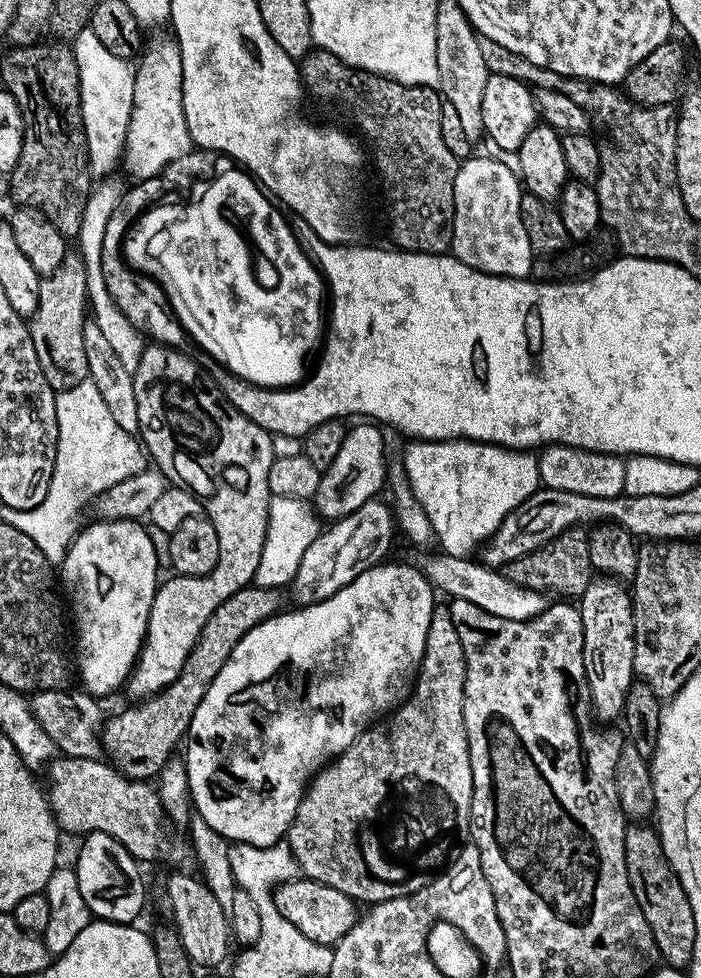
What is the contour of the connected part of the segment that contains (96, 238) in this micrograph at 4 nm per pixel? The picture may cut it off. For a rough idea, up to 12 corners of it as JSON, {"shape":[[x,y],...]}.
{"shape":[[101,179],[78,237],[91,323],[134,373],[146,340],[106,290],[102,238],[126,191]]}

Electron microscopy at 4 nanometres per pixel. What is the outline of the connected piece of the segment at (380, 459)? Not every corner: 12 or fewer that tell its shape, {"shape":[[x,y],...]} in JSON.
{"shape":[[372,422],[343,433],[314,508],[340,520],[386,484],[384,436]]}

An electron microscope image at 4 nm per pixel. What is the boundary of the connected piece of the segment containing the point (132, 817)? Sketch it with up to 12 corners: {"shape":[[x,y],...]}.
{"shape":[[103,759],[48,765],[65,833],[108,834],[140,862],[172,844],[159,791]]}

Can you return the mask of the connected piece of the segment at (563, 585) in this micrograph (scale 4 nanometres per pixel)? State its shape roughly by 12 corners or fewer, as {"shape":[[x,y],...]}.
{"shape":[[588,532],[510,562],[510,582],[578,598],[594,579]]}

